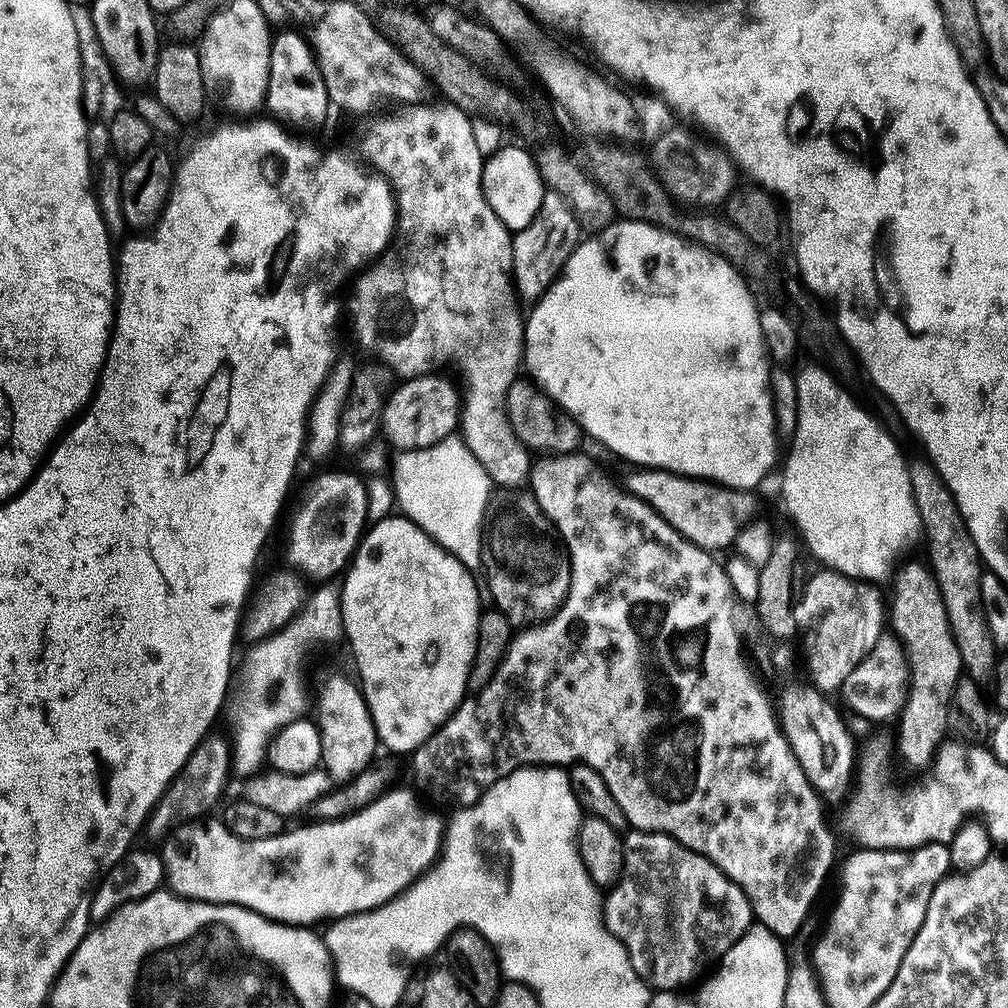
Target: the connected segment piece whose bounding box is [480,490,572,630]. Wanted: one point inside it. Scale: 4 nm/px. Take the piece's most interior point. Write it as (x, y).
(517, 528)

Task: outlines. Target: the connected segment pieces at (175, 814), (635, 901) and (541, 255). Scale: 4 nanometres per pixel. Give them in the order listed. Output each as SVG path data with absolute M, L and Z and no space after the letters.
M209 734L201 740L200 745L193 750L190 758L182 766L182 770L168 785L160 801L156 803L151 815L146 821L146 833L152 840L163 841L172 829L179 828L182 822L196 822L207 817L208 812L220 800L224 787L228 784L228 772L233 771L233 745L224 736Z
M632 830L629 833L629 836L625 835L622 840L623 867L620 869L620 875L615 883L607 889L602 900L604 925L610 930L610 934L614 934L614 938L618 938L618 942L622 942L622 946L628 950L634 970L643 978L649 989L676 990L684 986L684 983L692 979L706 964L715 965L720 957L726 954L726 950L730 950L730 946L734 946L734 942L738 942L738 938L742 938L745 932L752 927L754 923L752 904L746 898L744 891L713 860L709 860L700 852L690 850L685 844L677 842L673 836L668 836L665 832L642 832L639 830Z
M545 191L542 206L538 206L538 214L534 214L530 226L512 237L510 280L514 285L515 295L521 301L528 300L527 302L535 302L546 295L581 239L581 224L568 202L556 191Z

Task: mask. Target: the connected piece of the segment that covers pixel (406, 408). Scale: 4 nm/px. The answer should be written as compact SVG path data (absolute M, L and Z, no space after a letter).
M429 374L427 376L413 376L403 381L401 388L397 387L384 404L384 415L381 417L381 431L397 451L428 448L438 441L453 435L459 427L462 415L462 392L455 388L444 374Z

